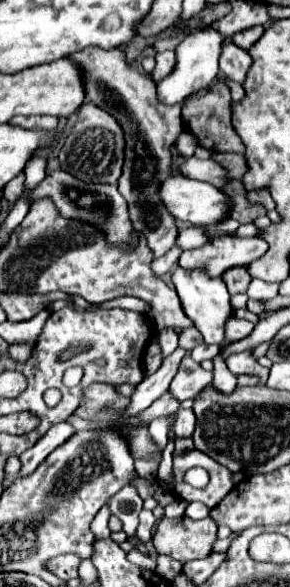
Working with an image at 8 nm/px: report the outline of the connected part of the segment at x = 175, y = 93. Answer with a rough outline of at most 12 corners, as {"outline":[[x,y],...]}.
{"outline":[[206,26],[176,46],[158,98],[178,104],[218,74],[226,36]]}

